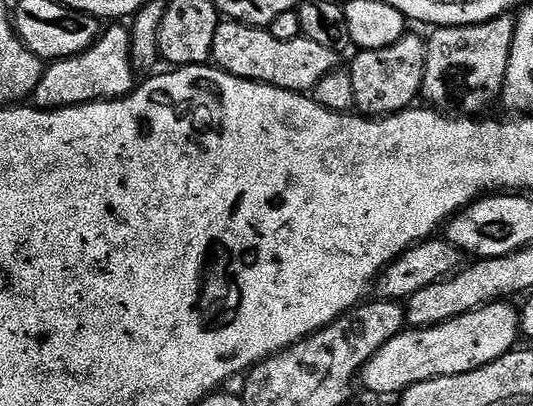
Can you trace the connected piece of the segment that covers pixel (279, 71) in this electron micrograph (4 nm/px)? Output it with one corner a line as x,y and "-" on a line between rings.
220,21
217,36
213,36
214,65
227,74
244,78
250,82
263,82
282,90
314,91
317,83
341,62
340,55
329,52
321,44
300,36
297,40
277,40
270,29
262,26
244,26
241,22

